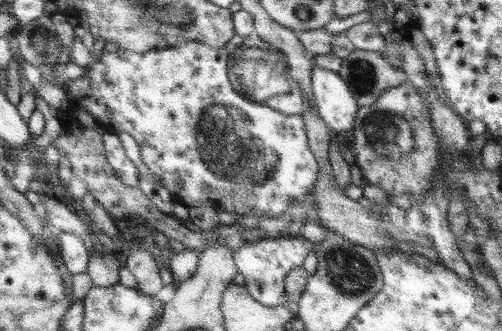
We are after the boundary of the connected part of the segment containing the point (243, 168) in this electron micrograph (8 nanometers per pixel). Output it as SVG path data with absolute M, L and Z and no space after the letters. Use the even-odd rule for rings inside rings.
M255 32L246 38L234 36L231 41L228 41L227 45L224 45L224 49L213 49L198 43L198 41L188 41L188 43L184 43L184 45L172 46L166 49L150 49L150 51L146 53L132 53L132 51L124 51L124 49L118 49L118 51L114 51L114 53L102 52L100 53L100 57L98 57L98 61L94 61L90 67L84 67L86 70L84 77L74 79L70 85L67 85L65 91L66 96L68 100L80 101L79 107L92 115L104 132L116 135L125 132L132 136L140 148L141 160L144 162L144 165L146 165L152 173L155 173L156 176L161 178L163 186L171 191L177 202L185 204L186 206L196 206L208 200L218 201L226 198L232 199L233 201L242 201L253 210L253 213L258 215L279 216L296 200L304 198L306 194L315 189L318 181L319 167L315 155L309 148L302 115L280 113L263 103L257 102L251 93L243 96L238 94L238 91L236 91L236 89L234 90L234 87L232 88L232 83L230 84L227 75L227 61L230 54L234 53L238 47L245 47L242 59L250 59L254 61L255 64L266 64L263 59L251 58L251 55L254 46L259 46L262 50L267 51L270 44L260 41L260 45L250 45L248 43L250 38L257 39L258 37Z

